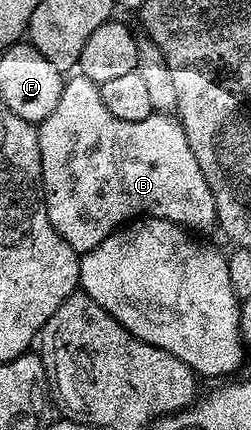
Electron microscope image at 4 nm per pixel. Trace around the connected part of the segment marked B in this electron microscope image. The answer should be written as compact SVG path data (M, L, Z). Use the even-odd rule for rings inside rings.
M78 74L72 76L72 80L70 77L64 83L61 99L58 100L56 108L53 109L53 114L49 114L49 118L45 118L42 124L38 125L41 170L43 171L43 201L47 207L49 222L57 230L57 234L61 234L61 238L65 242L69 242L69 246L73 246L75 252L82 254L92 252L101 242L105 242L105 238L109 238L109 234L114 232L116 228L134 221L136 217L168 220L195 234L203 234L199 232L207 232L211 227L214 229L217 224L215 199L205 182L205 174L201 174L201 166L197 162L197 158L193 158L193 150L189 150L189 138L185 138L185 130L178 119L168 118L163 114L153 114L141 122L121 122L121 118L113 118L113 114L109 114L109 110L105 110L105 104L101 102L98 84L94 84L89 78Z

